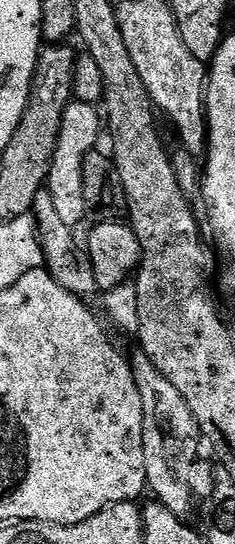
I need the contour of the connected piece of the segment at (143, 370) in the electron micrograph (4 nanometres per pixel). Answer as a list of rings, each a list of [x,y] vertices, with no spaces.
[[[134,352],[135,355],[128,358],[130,367],[133,368],[135,383],[138,387],[140,398],[143,401],[143,454],[146,459],[148,492],[154,493],[156,500],[163,506],[167,507],[167,511],[171,511],[175,516],[182,519],[189,519],[193,513],[193,508],[196,507],[197,501],[205,501],[213,493],[213,461],[215,457],[214,450],[211,448],[207,438],[201,434],[199,423],[195,419],[195,415],[191,415],[191,407],[187,407],[187,402],[184,401],[183,395],[179,395],[179,391],[174,385],[169,382],[163,375],[163,371],[159,371],[159,367],[155,367],[155,363],[151,363],[151,359],[143,352]]]

